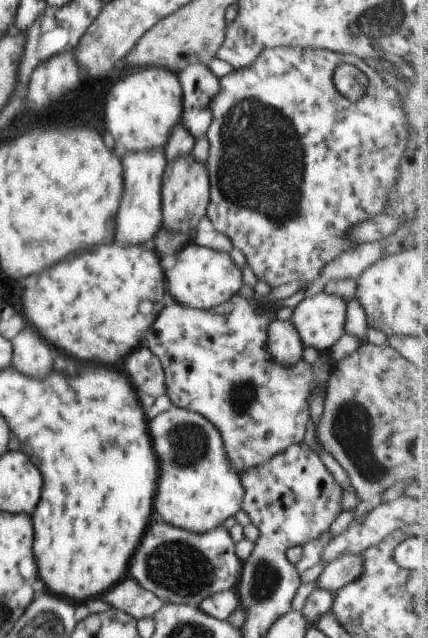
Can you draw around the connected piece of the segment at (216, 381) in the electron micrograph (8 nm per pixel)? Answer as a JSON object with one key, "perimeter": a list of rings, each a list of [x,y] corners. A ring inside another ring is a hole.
{"perimeter":[[[235,294],[230,300],[227,300],[220,306],[208,310],[181,307],[181,305],[173,303],[171,307],[165,307],[165,309],[161,311],[161,315],[159,315],[157,321],[153,323],[153,327],[147,331],[147,339],[145,339],[145,343],[147,343],[146,346],[162,363],[166,377],[166,394],[169,396],[172,406],[201,414],[219,430],[225,451],[228,453],[229,461],[239,476],[243,476],[248,470],[247,468],[253,468],[267,463],[273,456],[284,452],[290,445],[303,442],[303,437],[305,437],[305,433],[307,433],[307,421],[309,421],[309,416],[311,416],[308,408],[308,397],[310,396],[311,390],[319,384],[325,384],[327,389],[333,369],[333,364],[331,364],[328,359],[328,353],[320,353],[319,361],[313,365],[309,365],[303,359],[289,368],[284,368],[282,365],[277,364],[268,352],[268,333],[266,332],[266,327],[268,323],[275,318],[276,312],[277,310],[272,314],[259,313],[259,311],[257,311],[257,305],[255,305],[254,297],[243,299],[243,297],[239,297],[238,294]]]}

